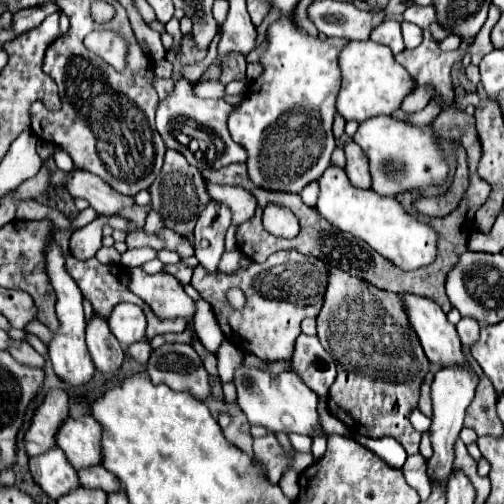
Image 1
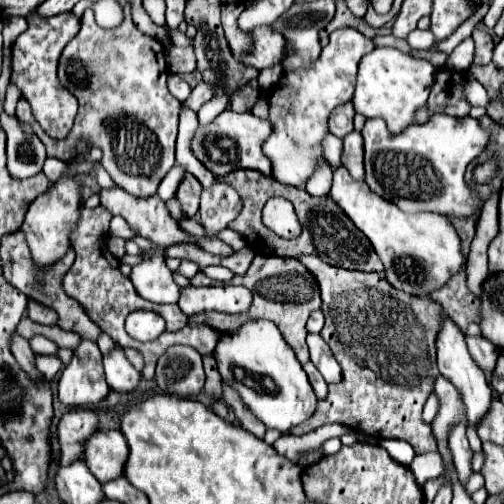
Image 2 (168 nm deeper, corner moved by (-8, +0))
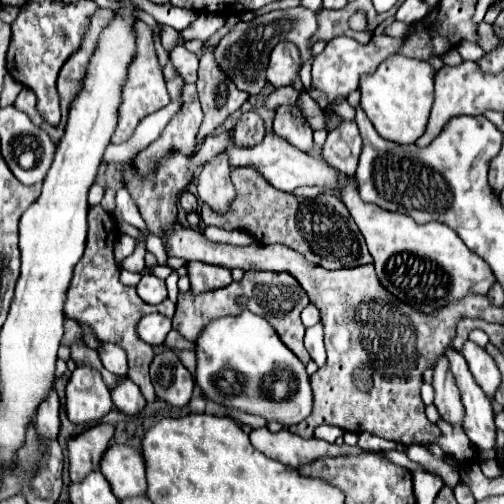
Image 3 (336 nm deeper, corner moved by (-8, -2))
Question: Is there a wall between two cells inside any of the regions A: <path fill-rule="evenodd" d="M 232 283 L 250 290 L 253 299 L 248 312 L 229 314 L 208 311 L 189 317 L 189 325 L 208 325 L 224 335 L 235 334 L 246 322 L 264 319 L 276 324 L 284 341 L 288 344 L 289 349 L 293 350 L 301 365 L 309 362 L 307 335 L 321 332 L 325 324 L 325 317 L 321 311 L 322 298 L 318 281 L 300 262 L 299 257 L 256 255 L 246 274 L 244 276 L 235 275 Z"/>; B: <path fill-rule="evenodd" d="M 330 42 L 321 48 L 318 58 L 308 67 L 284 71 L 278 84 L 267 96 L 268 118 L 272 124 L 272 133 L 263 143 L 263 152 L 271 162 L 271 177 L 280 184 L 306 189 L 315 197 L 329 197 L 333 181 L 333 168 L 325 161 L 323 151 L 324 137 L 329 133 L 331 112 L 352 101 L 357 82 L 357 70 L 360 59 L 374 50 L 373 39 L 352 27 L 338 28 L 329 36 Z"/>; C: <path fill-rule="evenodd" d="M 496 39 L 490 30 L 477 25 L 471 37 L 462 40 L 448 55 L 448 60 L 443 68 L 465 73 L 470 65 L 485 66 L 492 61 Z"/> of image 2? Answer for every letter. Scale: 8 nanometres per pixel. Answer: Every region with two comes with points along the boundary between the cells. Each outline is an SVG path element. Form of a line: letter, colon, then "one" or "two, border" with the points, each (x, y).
A: two, border (320, 310), (316, 309), (307, 318), (305, 327), (308, 332)
B: two, border (325, 162), (305, 182), (306, 188)
C: two, border (471, 36), (474, 42), (473, 63)

